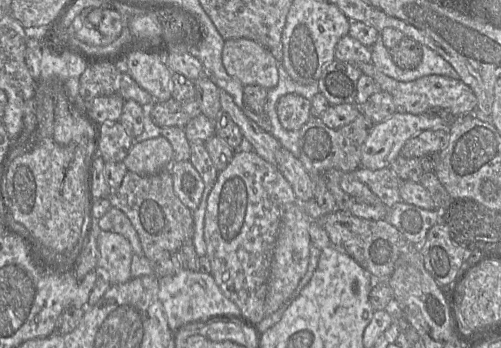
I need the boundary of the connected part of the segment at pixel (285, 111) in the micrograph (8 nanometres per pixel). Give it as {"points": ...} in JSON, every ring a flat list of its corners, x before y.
{"points":[[290,93,282,96,276,106,281,125,286,130,300,130,311,115,311,101,307,98]]}

